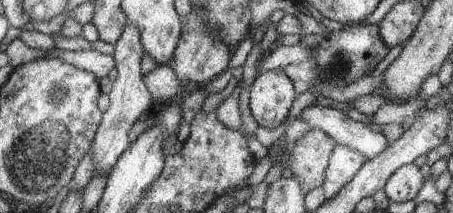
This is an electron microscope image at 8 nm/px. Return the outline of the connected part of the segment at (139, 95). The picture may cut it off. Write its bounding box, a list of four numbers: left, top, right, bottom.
[92,24,154,176]

